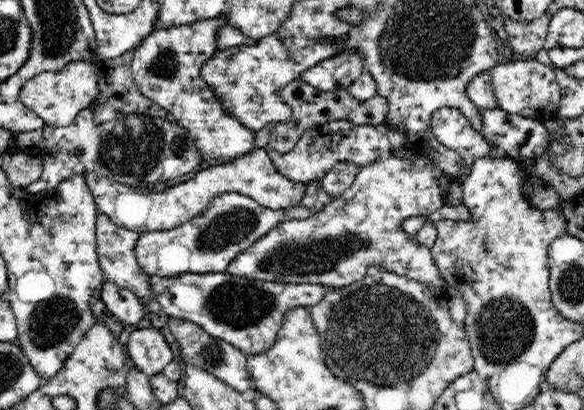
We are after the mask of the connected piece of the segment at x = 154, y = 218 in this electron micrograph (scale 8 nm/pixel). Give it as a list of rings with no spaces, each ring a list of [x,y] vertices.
[[[252,147],[249,152],[232,159],[229,163],[202,169],[196,172],[192,179],[183,180],[174,187],[160,191],[155,189],[139,191],[139,188],[115,182],[93,171],[87,171],[85,175],[98,213],[108,215],[121,228],[139,233],[175,228],[176,225],[191,220],[193,216],[199,216],[207,208],[207,204],[223,192],[238,192],[252,198],[265,208],[279,210],[297,206],[306,188],[306,183],[289,180],[283,176],[275,168],[269,152],[256,147]]]

